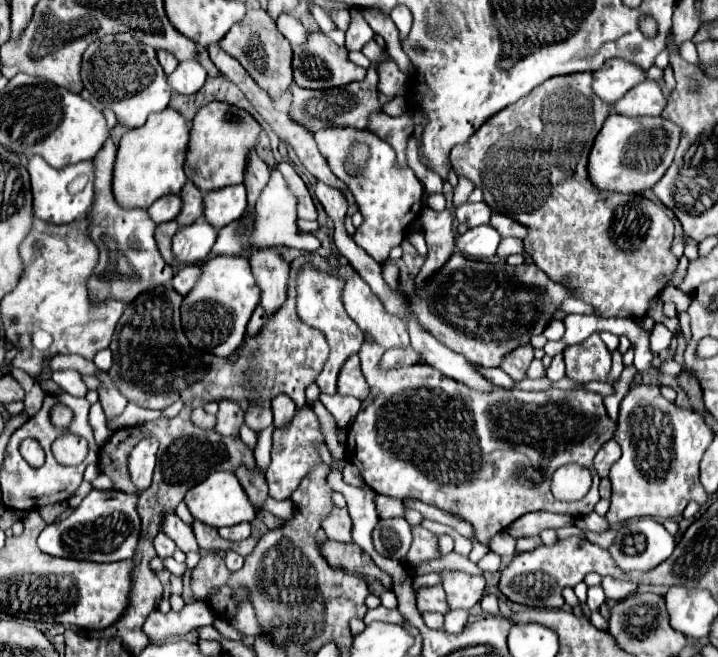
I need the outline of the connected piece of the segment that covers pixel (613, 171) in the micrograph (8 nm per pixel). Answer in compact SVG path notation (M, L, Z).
M610 114L588 154L588 178L598 190L642 194L650 190L668 170L678 148L680 128L662 116L628 118Z

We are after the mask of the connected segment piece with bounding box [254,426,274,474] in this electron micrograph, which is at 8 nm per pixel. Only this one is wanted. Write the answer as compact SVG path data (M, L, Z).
M274 426L262 430L258 434L258 446L254 450L254 456L256 456L256 468L260 468L262 474L266 474L268 470L268 464L270 464L270 438L272 438L272 430Z

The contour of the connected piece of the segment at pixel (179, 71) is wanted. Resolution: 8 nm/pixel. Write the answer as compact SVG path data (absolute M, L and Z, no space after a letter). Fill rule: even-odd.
M180 62L168 76L168 84L178 94L196 94L206 82L206 70L198 62Z

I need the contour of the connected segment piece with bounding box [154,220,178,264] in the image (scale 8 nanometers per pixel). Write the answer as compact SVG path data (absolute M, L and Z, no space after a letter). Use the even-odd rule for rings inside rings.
M172 220L166 224L158 224L156 232L154 232L158 250L164 256L164 260L168 260L168 264L174 264L174 260L172 260L172 236L176 234L176 230L178 230L178 224Z

